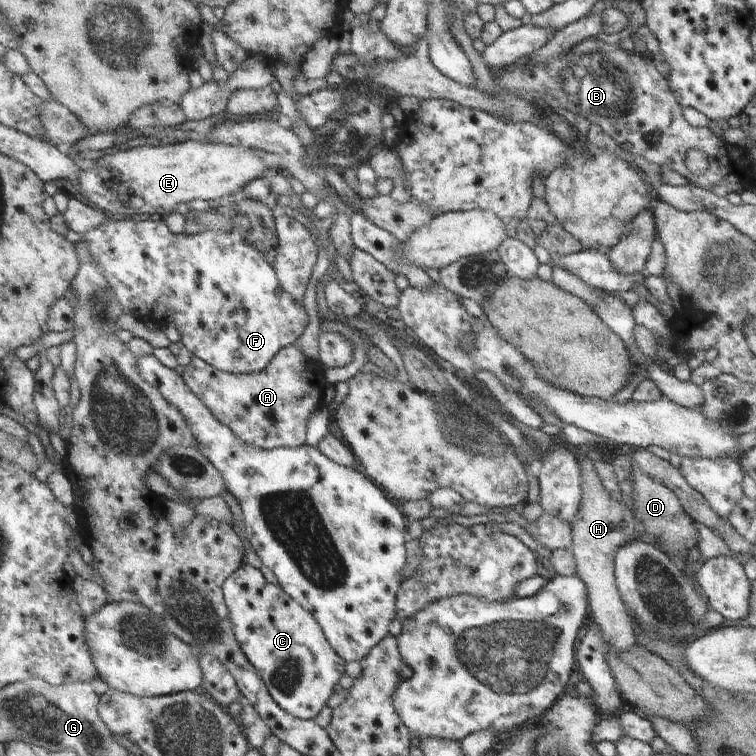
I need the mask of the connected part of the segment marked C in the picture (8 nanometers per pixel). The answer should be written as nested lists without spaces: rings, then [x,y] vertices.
[[[246,563],[235,574],[231,574],[231,578],[227,578],[227,586],[223,586],[223,590],[227,594],[227,606],[231,607],[231,620],[239,644],[251,664],[259,670],[275,702],[300,719],[315,718],[327,706],[327,700],[335,694],[335,686],[339,684],[341,676],[346,674],[348,663],[331,646],[318,619],[306,607],[301,606],[294,596],[289,596],[282,586],[269,584],[263,572]]]

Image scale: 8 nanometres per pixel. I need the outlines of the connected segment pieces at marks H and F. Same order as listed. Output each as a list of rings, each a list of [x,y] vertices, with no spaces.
[[[578,453],[576,459],[579,464],[579,472],[583,476],[581,482],[581,498],[579,498],[579,510],[571,518],[569,530],[568,549],[573,554],[576,564],[576,572],[587,588],[588,619],[593,620],[600,628],[605,642],[617,652],[629,650],[635,642],[631,620],[625,612],[622,600],[614,583],[613,560],[616,550],[629,542],[629,538],[640,539],[633,528],[634,520],[632,511],[628,505],[616,501],[609,496],[601,485],[599,476],[592,464],[593,458],[589,454]]]
[[[159,215],[137,222],[112,218],[99,228],[72,237],[77,246],[83,240],[83,246],[91,252],[125,314],[142,322],[150,320],[162,328],[173,324],[182,337],[182,344],[193,356],[219,370],[233,374],[263,372],[282,348],[297,342],[309,324],[304,305],[283,288],[274,266],[235,232],[208,230],[194,235],[173,234],[163,215]]]

